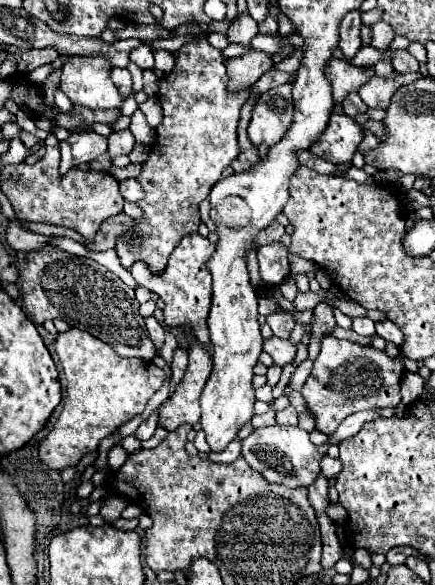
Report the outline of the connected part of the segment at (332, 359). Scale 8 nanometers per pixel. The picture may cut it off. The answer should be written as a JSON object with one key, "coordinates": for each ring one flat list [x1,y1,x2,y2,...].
{"coordinates":[[325,335,321,339,321,351,313,361,311,375,307,377,301,395,305,397,307,407,315,417,317,429,325,435,333,435,339,423,351,413,363,409,397,407,401,403,399,383,403,373,405,367,399,357,389,359,385,351]]}

